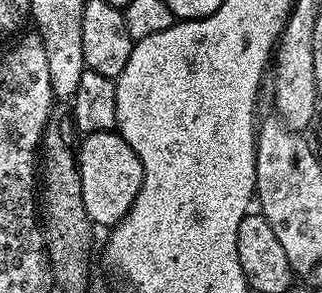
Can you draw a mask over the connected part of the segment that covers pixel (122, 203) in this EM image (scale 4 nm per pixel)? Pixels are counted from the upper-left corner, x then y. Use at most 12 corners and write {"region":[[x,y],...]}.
{"region":[[116,131],[77,146],[95,226],[128,215],[142,164]]}

